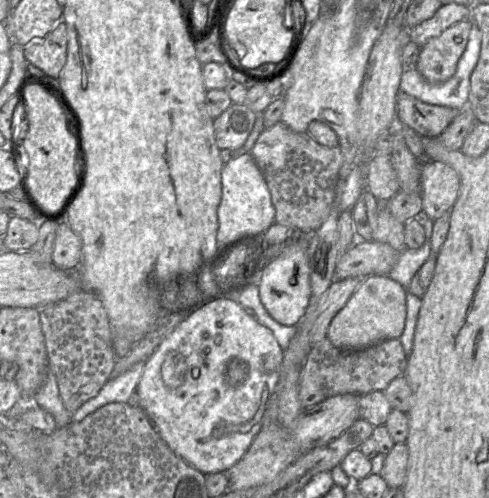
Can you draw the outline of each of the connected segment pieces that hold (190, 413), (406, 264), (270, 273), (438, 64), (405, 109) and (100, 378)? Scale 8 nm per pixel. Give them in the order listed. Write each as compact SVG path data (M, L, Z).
M232 294L219 296L192 309L189 316L175 328L146 361L133 397L133 401L144 410L165 443L177 455L205 475L218 472L227 473L243 457L251 442L262 429L266 406L278 384L284 356L284 351L273 333L256 321L234 297L236 295Z
M424 217L423 226L425 241L423 245L417 249L404 249L400 253L397 263L388 274L388 277L401 284L404 288L409 287L411 279L415 273L421 268L421 266L431 255L433 222L434 221Z
M296 238L258 271L257 285L259 298L269 315L284 326L296 326L309 305L310 299L310 260L307 241Z
M471 17L464 19L421 47L415 67L427 81L444 82L453 76L473 25Z
M403 92L398 94L396 107L399 122L422 137L438 137L461 111L428 104Z
M83 289L36 309L45 338L48 369L56 377L64 407L73 415L81 405L98 394L110 379L116 363L106 310L92 291Z

